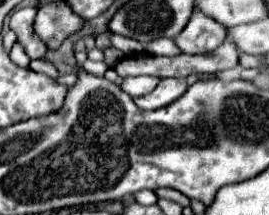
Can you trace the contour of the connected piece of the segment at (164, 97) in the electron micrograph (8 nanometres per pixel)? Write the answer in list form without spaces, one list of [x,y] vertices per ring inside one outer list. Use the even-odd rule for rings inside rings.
[[[162,79],[160,85],[152,93],[146,93],[142,97],[134,97],[134,103],[140,109],[160,109],[160,107],[166,107],[168,103],[172,103],[174,99],[178,99],[184,91],[186,91],[184,81]]]

